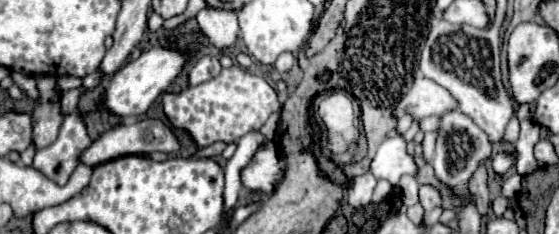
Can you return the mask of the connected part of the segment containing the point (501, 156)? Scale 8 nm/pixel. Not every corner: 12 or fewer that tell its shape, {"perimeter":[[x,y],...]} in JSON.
{"perimeter":[[494,153],[492,169],[504,175],[512,165],[510,153]]}

